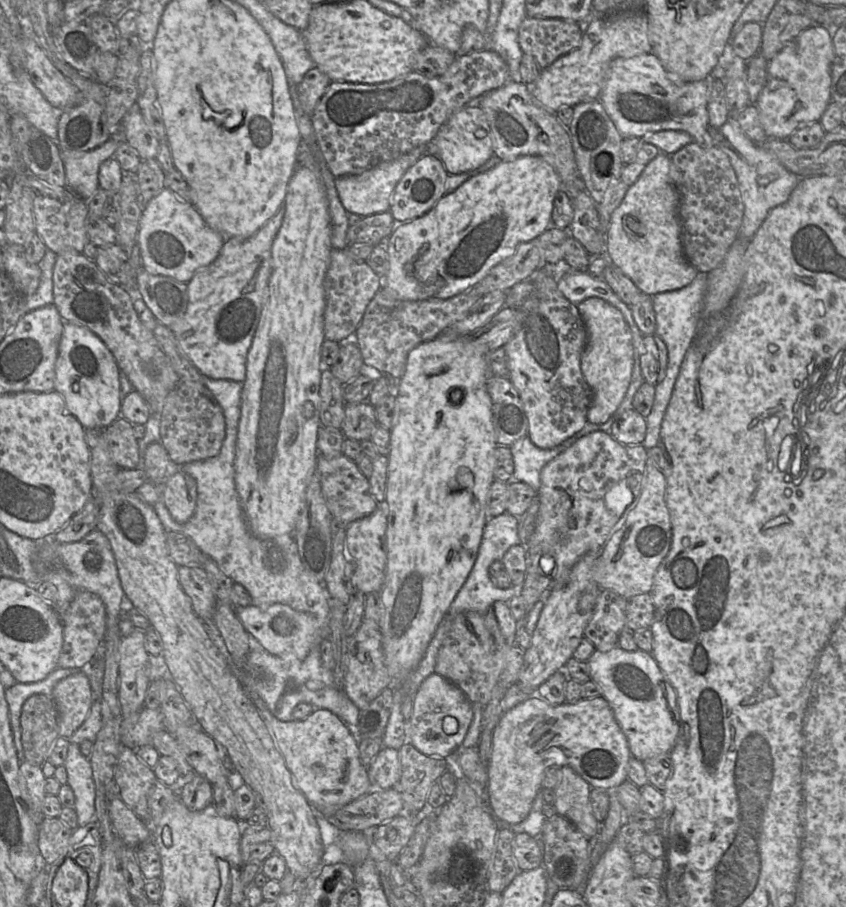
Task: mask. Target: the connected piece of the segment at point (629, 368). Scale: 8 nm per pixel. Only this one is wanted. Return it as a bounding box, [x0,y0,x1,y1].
[578,298,634,424]

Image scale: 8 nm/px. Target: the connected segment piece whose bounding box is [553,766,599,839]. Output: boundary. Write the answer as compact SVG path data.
M563 766L560 774L561 780L553 790L554 808L590 839L599 830L590 802L592 787L569 766Z

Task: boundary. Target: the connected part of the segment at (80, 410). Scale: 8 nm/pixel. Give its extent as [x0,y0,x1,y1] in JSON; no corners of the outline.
[54,322,120,430]

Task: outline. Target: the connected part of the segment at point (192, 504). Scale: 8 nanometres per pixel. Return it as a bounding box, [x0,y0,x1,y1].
[161,470,196,522]

